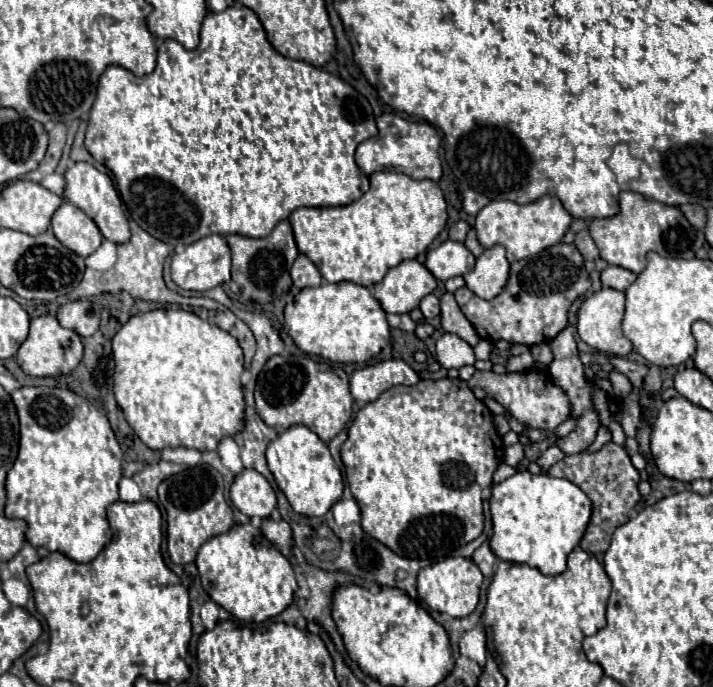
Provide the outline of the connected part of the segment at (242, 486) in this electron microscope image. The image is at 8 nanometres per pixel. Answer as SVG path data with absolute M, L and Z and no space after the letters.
M244 470L234 478L230 488L232 504L248 518L270 518L276 510L276 494L268 480L256 470Z

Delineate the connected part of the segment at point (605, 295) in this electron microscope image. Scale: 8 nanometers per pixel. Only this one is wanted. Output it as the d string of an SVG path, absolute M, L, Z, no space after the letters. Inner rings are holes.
M604 286L586 298L578 310L578 334L580 338L594 350L612 354L612 356L628 356L632 352L632 342L622 334L622 316L624 316L624 292L612 290Z

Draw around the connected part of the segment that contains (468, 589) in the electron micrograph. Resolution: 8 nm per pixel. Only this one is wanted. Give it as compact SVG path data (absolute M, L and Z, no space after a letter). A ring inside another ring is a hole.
M462 556L456 558L446 558L442 562L430 564L418 572L418 596L436 612L450 614L452 618L464 618L468 616L480 596L480 584L482 584L482 572L480 568Z

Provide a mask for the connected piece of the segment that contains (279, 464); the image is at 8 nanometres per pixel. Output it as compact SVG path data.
M298 424L284 430L274 442L270 442L266 460L278 488L286 494L294 512L304 516L324 516L332 504L342 498L342 474L336 468L328 446L306 426Z

